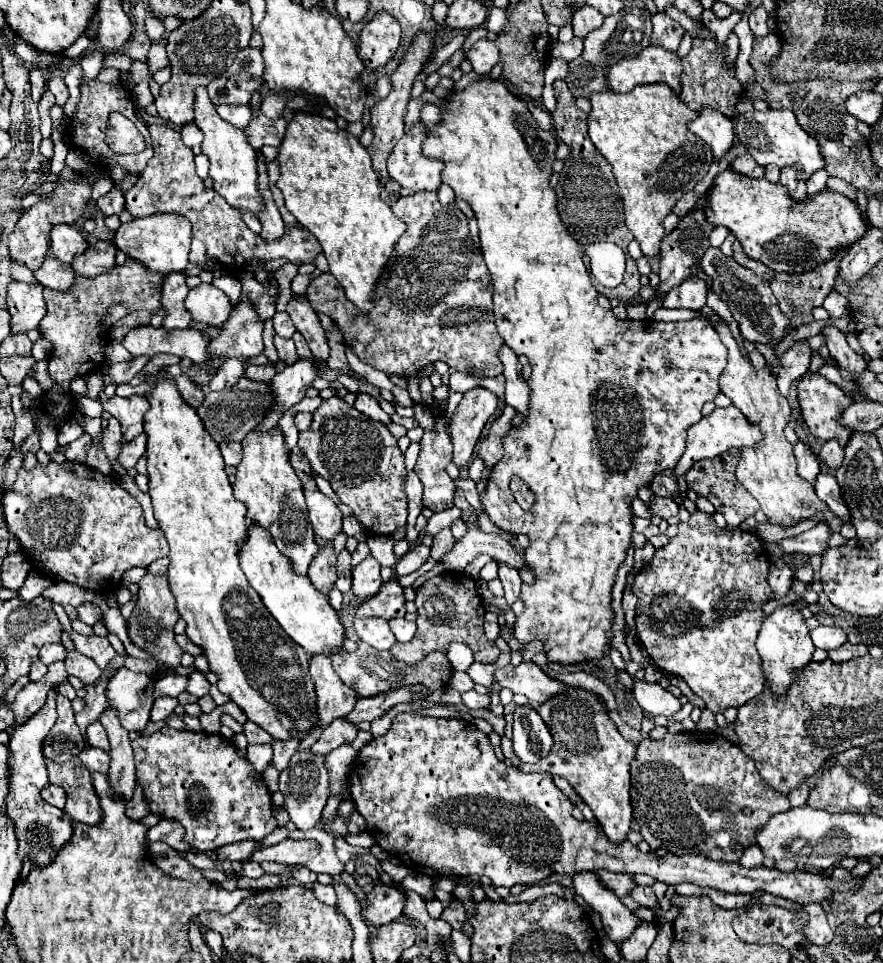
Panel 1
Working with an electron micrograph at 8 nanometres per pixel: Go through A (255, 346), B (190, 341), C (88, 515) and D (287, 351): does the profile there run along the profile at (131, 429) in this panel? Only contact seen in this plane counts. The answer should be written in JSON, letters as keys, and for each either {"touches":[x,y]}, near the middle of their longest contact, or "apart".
{"A":"apart","B":"apart","C":"apart","D":"apart"}

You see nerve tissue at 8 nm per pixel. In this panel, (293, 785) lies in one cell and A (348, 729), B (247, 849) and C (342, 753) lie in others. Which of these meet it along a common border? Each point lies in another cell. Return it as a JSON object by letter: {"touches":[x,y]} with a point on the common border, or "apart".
{"A":{"touches":[317,753]},"B":"apart","C":{"touches":[328,775]}}

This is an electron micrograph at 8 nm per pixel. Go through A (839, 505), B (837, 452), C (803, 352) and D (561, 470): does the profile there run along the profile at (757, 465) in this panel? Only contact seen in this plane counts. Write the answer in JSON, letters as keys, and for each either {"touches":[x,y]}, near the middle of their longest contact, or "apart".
{"A":{"touches":[826,505]},"B":"apart","C":{"touches":[778,388]},"D":{"touches":[726,356]}}

